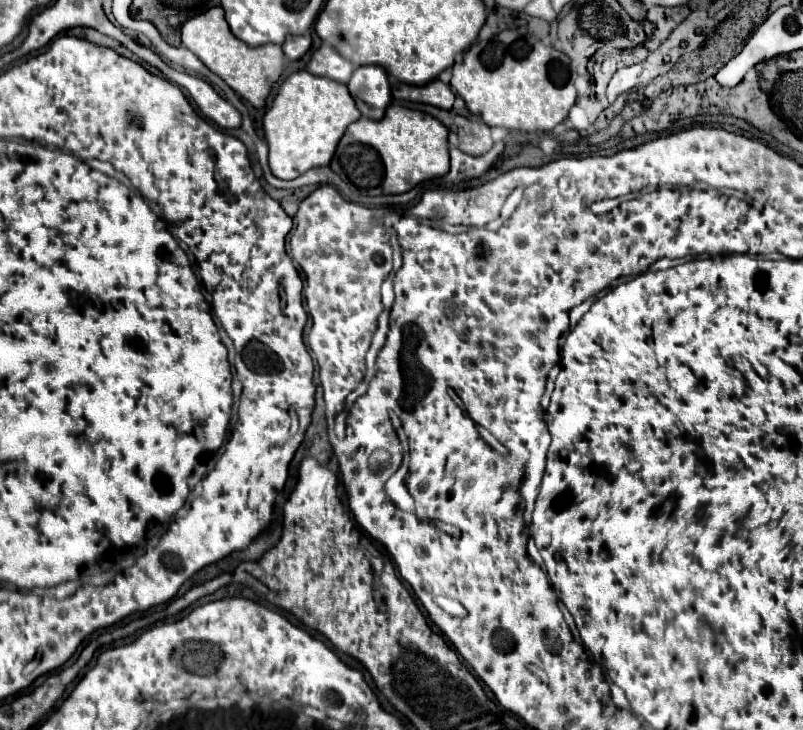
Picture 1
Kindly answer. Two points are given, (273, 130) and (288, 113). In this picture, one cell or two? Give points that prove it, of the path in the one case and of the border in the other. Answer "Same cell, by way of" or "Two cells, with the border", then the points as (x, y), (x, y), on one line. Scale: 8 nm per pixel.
Same cell, by way of (280, 121)

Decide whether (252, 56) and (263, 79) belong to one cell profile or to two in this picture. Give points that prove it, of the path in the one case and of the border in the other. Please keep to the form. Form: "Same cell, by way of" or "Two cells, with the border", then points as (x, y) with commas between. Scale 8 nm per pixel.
Same cell, by way of (257, 68)

